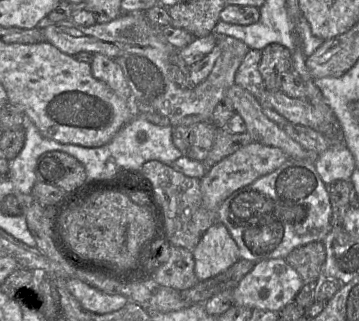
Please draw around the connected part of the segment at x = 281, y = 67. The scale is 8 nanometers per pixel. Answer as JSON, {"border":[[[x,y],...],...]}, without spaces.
{"border":[[[278,43],[269,44],[261,52],[259,71],[267,91],[281,91],[283,75],[292,70],[292,52]]]}

